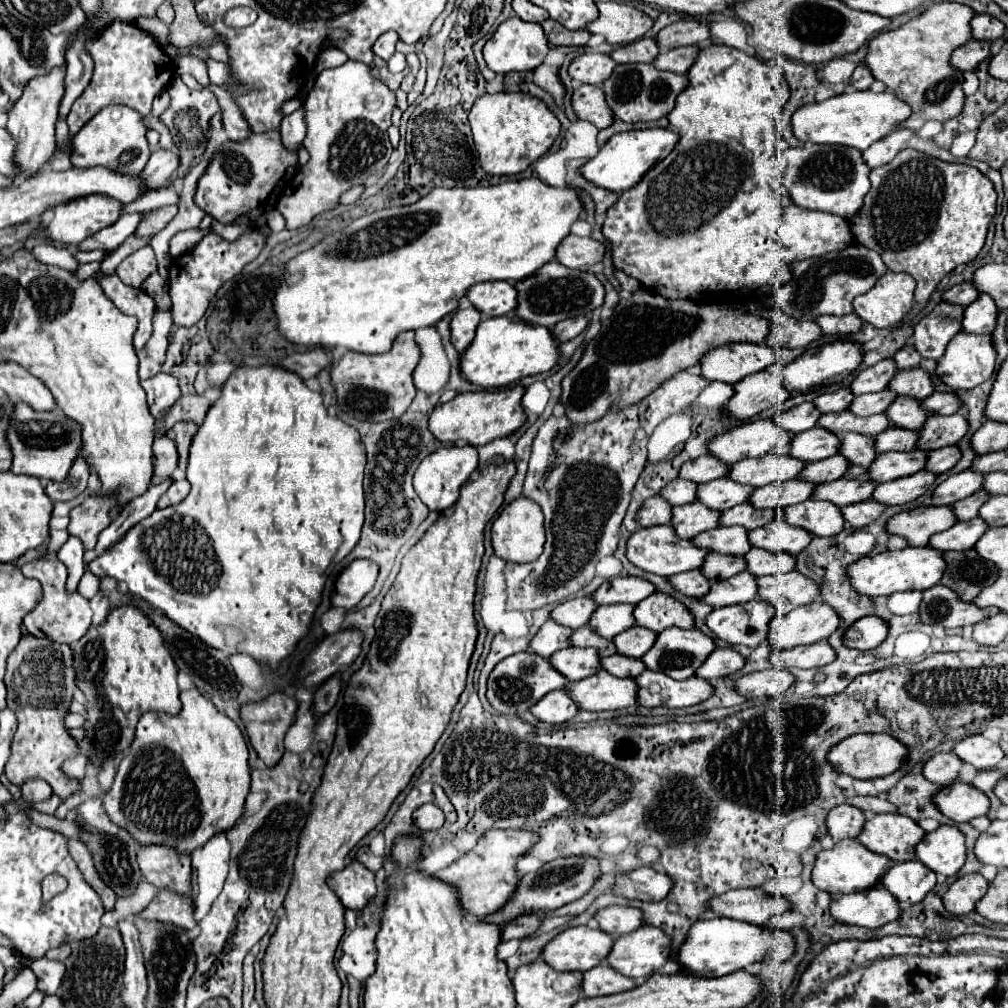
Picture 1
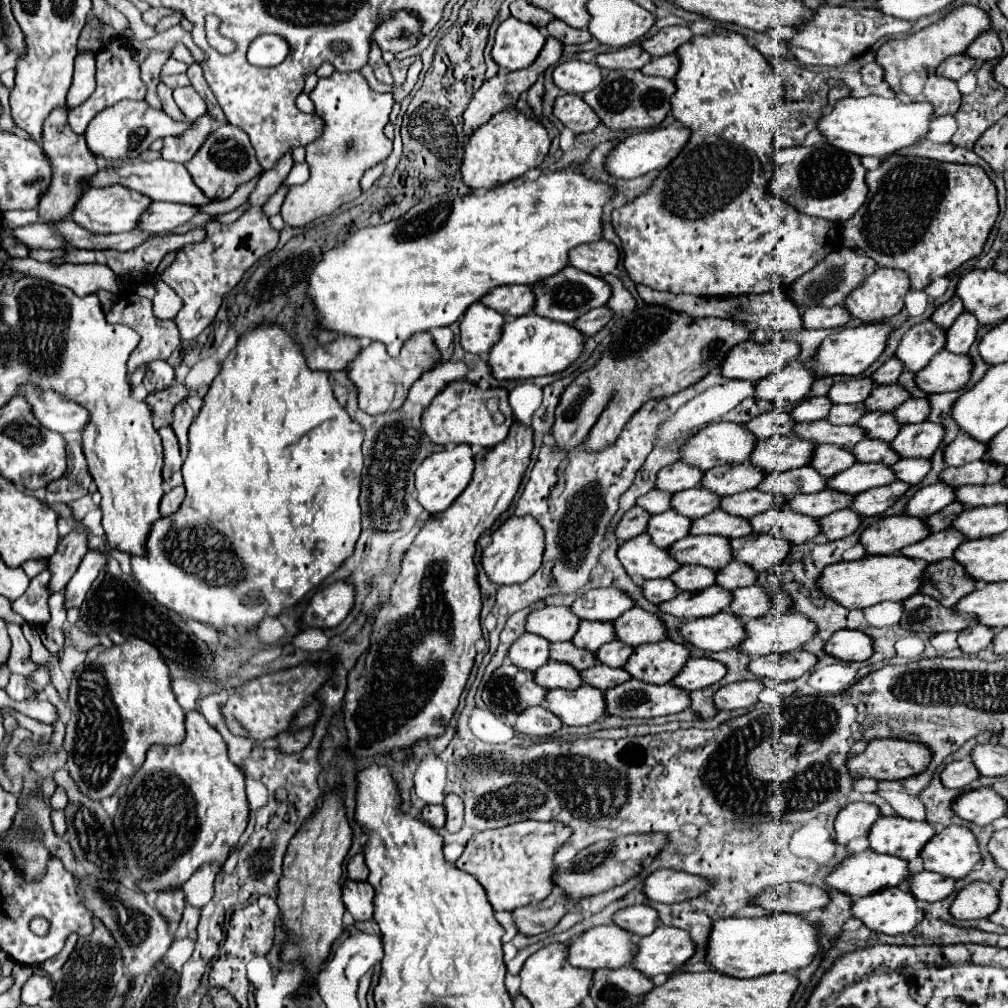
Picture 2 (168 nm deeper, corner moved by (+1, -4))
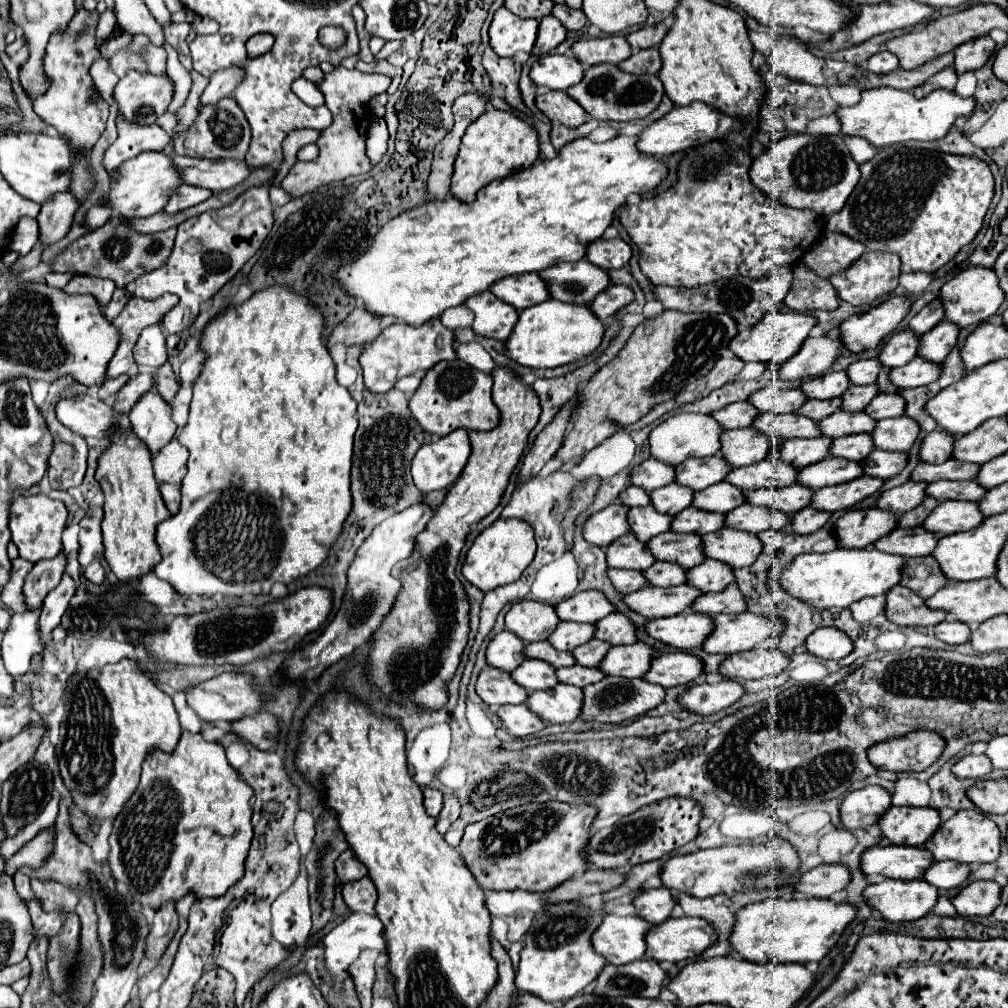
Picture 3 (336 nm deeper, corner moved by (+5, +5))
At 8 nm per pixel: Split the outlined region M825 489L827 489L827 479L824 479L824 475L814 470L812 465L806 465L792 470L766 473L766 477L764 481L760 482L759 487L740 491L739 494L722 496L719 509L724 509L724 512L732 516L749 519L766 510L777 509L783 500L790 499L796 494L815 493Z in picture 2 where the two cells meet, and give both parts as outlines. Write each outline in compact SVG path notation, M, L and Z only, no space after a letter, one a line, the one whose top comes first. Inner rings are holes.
M812 465L793 468L781 472L766 473L758 490L782 496L782 500L796 494L809 494L827 489L827 479L812 468Z
M754 488L722 496L719 509L724 509L724 512L732 516L749 519L766 510L777 509L782 502L782 496Z

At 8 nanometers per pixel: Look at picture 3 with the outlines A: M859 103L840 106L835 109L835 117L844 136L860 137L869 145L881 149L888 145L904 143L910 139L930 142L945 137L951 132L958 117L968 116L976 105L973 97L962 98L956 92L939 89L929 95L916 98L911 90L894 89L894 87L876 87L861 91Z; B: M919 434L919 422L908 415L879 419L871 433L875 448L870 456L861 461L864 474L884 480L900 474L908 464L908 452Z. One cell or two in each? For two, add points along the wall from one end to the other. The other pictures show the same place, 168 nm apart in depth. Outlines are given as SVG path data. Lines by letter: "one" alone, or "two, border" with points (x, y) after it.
A: one
B: two, border (875, 448), (891, 450), (907, 452)

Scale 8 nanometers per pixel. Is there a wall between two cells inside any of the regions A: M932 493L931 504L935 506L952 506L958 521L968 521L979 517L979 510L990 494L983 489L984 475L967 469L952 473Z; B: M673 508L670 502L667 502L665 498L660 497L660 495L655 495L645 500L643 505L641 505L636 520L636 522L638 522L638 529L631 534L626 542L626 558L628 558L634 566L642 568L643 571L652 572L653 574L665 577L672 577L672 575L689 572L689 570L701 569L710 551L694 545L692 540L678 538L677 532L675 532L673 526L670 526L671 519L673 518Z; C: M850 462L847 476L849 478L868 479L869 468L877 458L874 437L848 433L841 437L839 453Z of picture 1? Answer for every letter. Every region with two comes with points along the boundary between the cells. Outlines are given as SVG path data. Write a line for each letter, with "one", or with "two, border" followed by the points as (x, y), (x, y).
A: two, border (982, 489), (955, 501), (951, 505)
B: two, border (669, 525), (657, 524), (638, 527)
C: one

